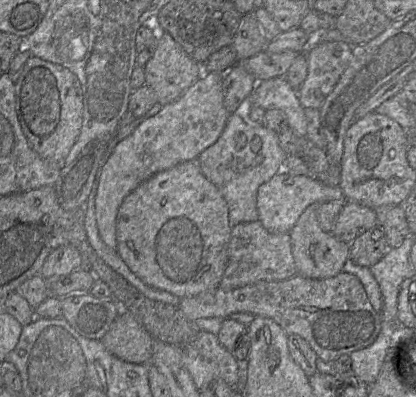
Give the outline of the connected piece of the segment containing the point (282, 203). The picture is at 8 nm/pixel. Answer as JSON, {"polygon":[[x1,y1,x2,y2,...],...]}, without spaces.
{"polygon":[[283,169,258,188,259,221,272,233,289,233,309,205,329,201,346,201,338,186,326,185,310,175,290,175]]}

